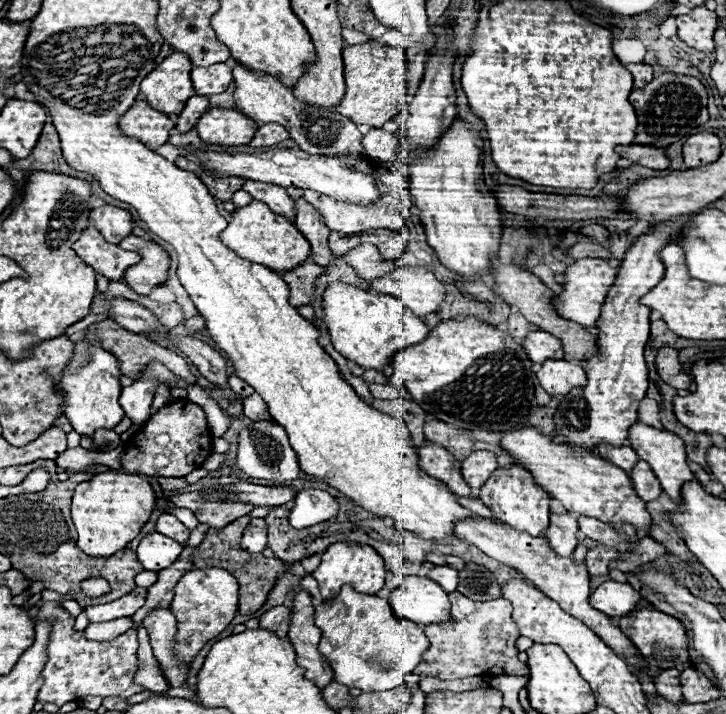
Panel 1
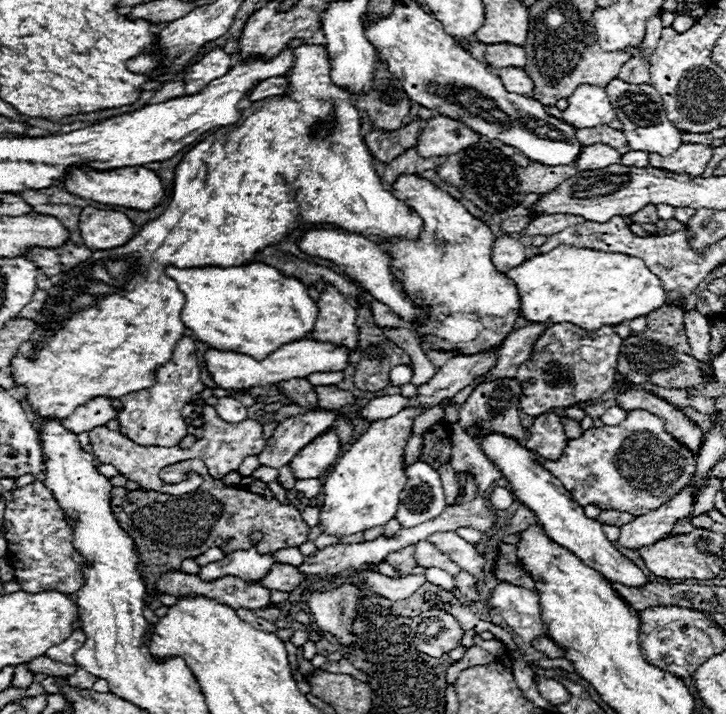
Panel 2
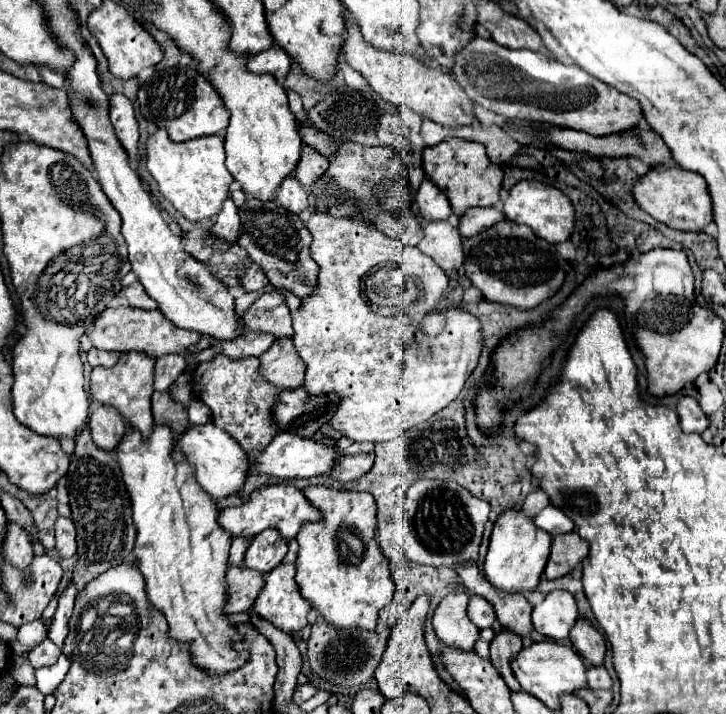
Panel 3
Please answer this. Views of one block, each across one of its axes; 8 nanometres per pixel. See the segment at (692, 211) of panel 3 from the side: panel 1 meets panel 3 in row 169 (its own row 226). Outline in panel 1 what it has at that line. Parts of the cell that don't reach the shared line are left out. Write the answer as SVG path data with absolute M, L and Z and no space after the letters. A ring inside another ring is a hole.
M680 216L676 220L652 226L650 232L640 236L638 242L626 252L618 268L618 276L602 304L602 314L596 322L596 328L600 330L596 340L596 356L588 358L584 366L588 384L584 388L574 388L568 396L564 396L554 416L556 432L566 436L566 442L586 450L594 450L598 442L622 446L628 436L628 428L638 420L638 402L646 396L648 388L644 346L650 334L650 308L640 306L638 300L648 294L664 276L664 264L658 252L662 246L680 236L686 220L688 216Z

